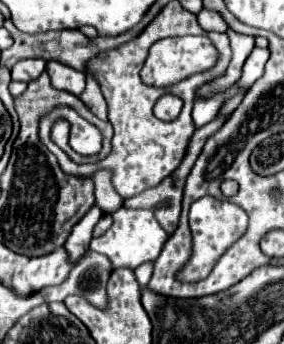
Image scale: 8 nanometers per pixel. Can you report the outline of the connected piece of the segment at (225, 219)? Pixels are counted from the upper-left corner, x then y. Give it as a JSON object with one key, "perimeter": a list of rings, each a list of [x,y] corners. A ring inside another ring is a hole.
{"perimeter":[[[205,196],[199,198],[197,202],[193,202],[191,212],[189,212],[189,226],[193,232],[193,256],[187,262],[187,266],[179,272],[181,280],[201,280],[205,278],[213,264],[217,262],[217,258],[235,242],[243,236],[243,232],[247,230],[247,214],[243,208],[239,208],[233,202],[225,202],[225,200],[217,200],[213,196]]]}

